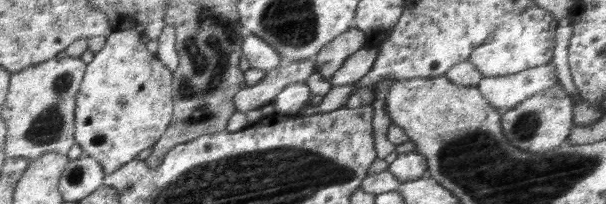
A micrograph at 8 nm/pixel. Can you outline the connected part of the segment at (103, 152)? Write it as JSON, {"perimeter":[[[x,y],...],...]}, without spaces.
{"perimeter":[[[136,29],[127,31],[115,31],[107,40],[105,47],[96,55],[94,62],[89,65],[89,71],[86,73],[85,82],[82,85],[81,93],[78,95],[77,107],[77,143],[83,148],[85,155],[96,156],[106,168],[106,174],[110,175],[122,169],[127,163],[138,159],[138,155],[150,147],[154,147],[165,138],[166,129],[172,122],[172,93],[170,93],[170,83],[166,85],[168,79],[166,65],[159,59],[158,55],[148,49],[148,42],[144,43],[144,35]]]}

